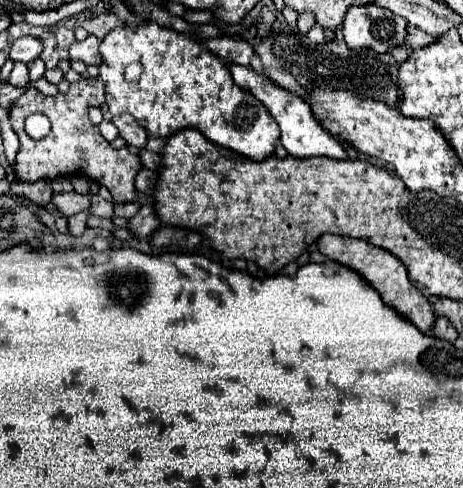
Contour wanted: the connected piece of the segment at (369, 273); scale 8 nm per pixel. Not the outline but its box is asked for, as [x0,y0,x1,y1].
[318,235,434,333]

